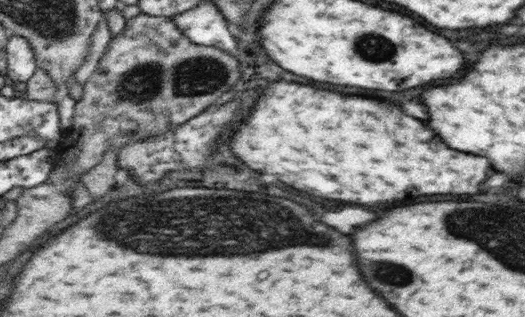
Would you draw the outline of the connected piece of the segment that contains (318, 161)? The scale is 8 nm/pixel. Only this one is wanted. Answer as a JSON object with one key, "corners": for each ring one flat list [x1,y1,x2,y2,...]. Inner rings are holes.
{"corners":[[295,82,271,84,253,106,251,122,247,122,247,126,239,126,237,130,231,140,231,150,247,166,265,174,275,174,281,182,315,196,363,206,379,206,383,202,387,206,397,206,399,200,403,204,411,204,415,198,435,194,473,196,477,194,477,186,481,186,493,170,485,156,465,154,449,148,443,138,427,128,421,120,403,114,399,104,359,96,341,96,337,92]]}

